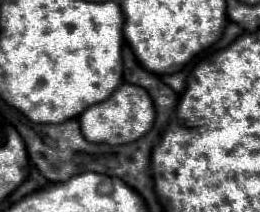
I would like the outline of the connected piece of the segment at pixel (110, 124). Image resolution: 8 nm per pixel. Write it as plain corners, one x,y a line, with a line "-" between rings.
121,84
107,100
93,104
81,116
81,132
93,144
127,144
145,136
155,120
155,108
149,94
141,86

